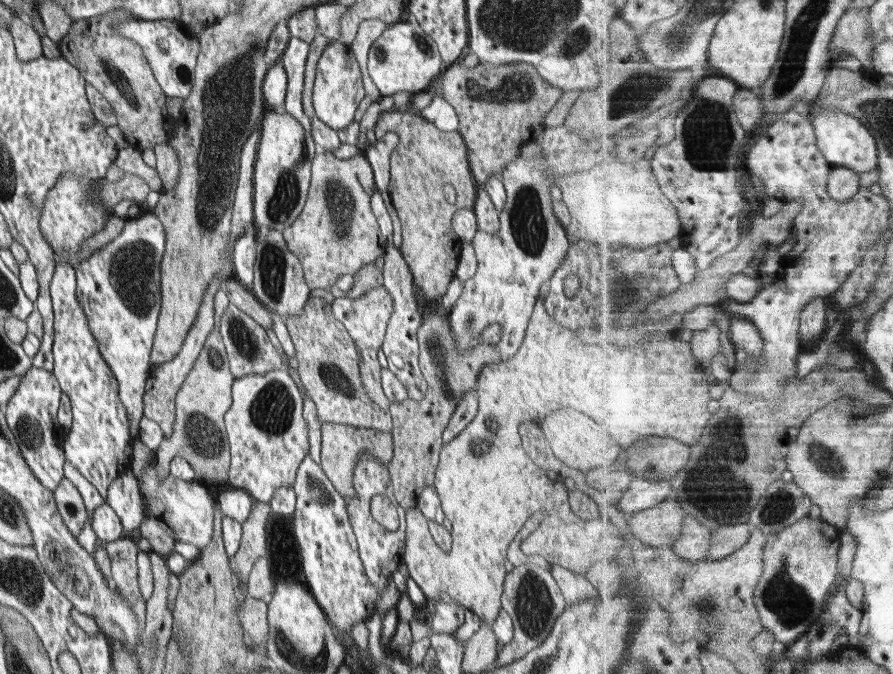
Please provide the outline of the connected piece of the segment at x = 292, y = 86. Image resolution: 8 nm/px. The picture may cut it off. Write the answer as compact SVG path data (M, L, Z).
M290 37L281 58L287 76L285 106L288 114L302 122L302 89L304 84L304 66L310 43L296 37Z

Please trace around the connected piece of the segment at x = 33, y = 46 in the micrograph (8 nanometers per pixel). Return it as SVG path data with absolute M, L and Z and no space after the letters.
M10 13L10 32L13 36L16 56L21 61L43 58L42 37L36 33L31 23L22 16Z

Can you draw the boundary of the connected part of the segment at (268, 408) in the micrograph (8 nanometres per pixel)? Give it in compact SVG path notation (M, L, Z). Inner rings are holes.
M284 367L263 375L242 376L232 385L232 407L225 415L226 436L231 450L230 485L248 491L256 501L268 503L276 488L293 485L301 462L309 454L308 426L302 417L303 400L296 385Z

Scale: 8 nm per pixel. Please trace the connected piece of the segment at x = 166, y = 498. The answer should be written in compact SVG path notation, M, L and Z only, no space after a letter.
M155 462L144 469L142 477L137 478L145 516L156 518L159 525L175 540L189 542L199 549L208 546L213 539L215 500L212 492L200 482L182 481L168 474L166 479L158 479Z

